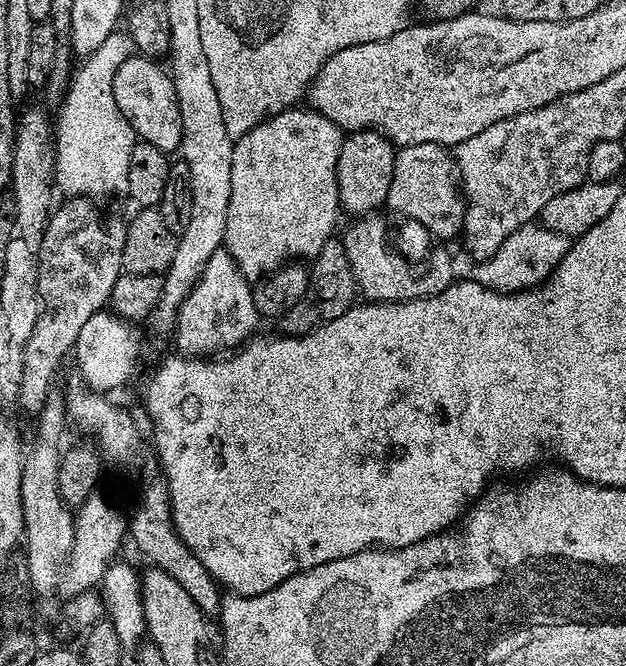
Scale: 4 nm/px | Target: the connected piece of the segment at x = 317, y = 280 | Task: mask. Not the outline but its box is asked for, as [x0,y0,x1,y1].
[279,239,357,336]

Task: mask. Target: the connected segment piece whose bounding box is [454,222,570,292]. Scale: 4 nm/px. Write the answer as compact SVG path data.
M533 222L514 230L514 234L507 236L502 246L498 246L496 253L485 260L472 259L464 250L460 250L460 253L457 251L454 260L461 277L493 288L496 292L520 292L524 288L534 288L537 284L544 283L560 265L560 259L568 252L569 243L567 237Z

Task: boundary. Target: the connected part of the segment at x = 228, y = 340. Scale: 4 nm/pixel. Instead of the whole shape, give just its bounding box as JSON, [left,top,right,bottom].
[174,252,262,358]

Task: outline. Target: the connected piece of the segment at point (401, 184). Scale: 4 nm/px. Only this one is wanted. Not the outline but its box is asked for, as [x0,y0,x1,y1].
[387,144,464,242]

